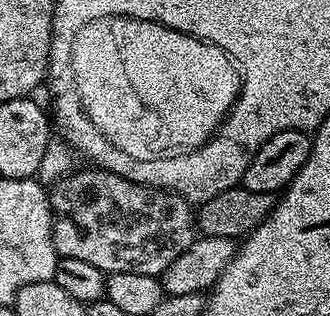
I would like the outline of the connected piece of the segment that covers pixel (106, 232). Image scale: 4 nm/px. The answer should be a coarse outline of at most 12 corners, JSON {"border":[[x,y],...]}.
{"border":[[87,168],[50,189],[61,258],[159,278],[198,237],[176,193]]}

